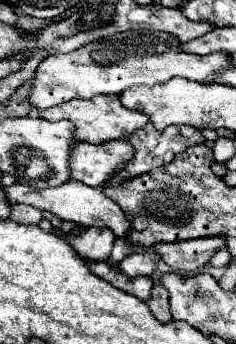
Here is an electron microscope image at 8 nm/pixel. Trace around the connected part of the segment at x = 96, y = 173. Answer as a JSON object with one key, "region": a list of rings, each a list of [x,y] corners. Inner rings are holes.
{"region":[[[81,141],[75,145],[75,151],[71,151],[71,177],[89,187],[101,187],[117,171],[121,171],[133,155],[135,149],[129,141],[103,145]]]}

